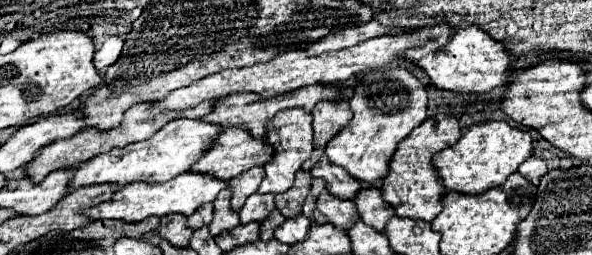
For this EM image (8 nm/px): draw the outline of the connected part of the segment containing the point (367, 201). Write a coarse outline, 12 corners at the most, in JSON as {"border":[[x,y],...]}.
{"border":[[375,187],[353,197],[357,213],[379,233],[395,215]]}

